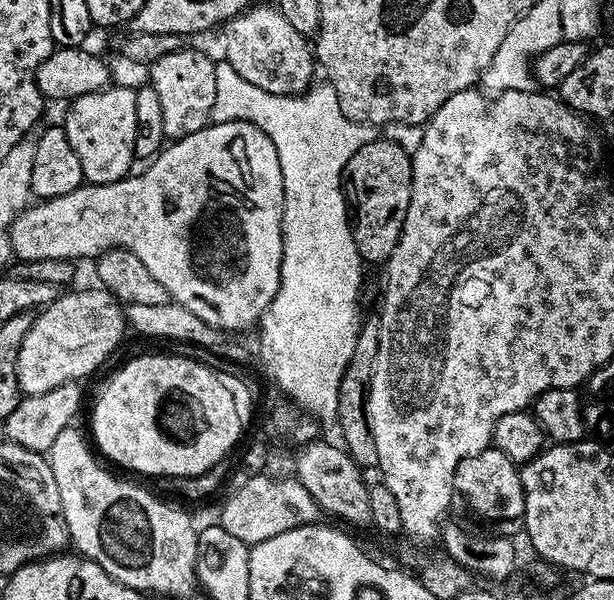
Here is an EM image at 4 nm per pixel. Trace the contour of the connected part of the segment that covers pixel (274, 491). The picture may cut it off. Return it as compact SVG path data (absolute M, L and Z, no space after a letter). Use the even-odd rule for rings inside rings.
M261 474L250 478L245 485L237 487L224 504L218 523L226 530L226 534L234 534L238 542L254 546L258 542L266 542L266 538L274 538L286 530L294 530L303 524L315 524L322 513L318 502L295 478L283 480L280 476Z

